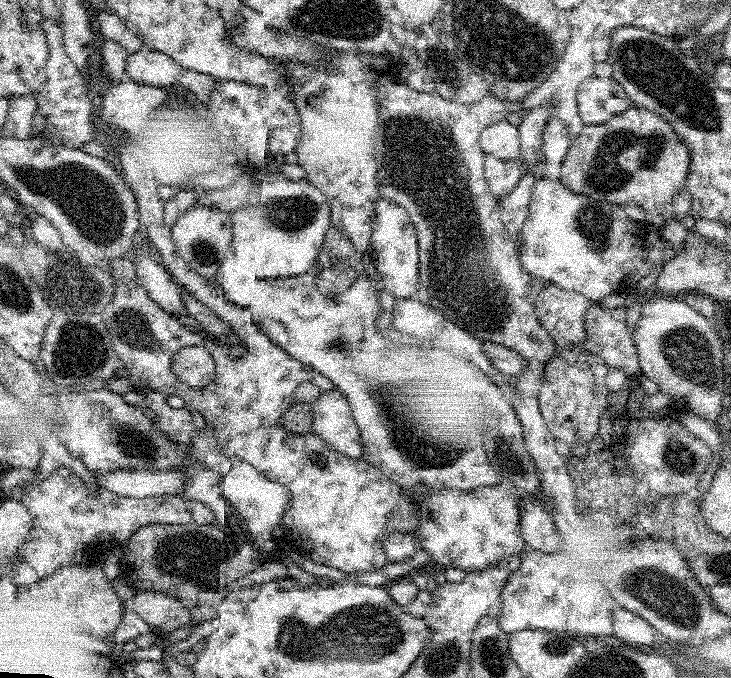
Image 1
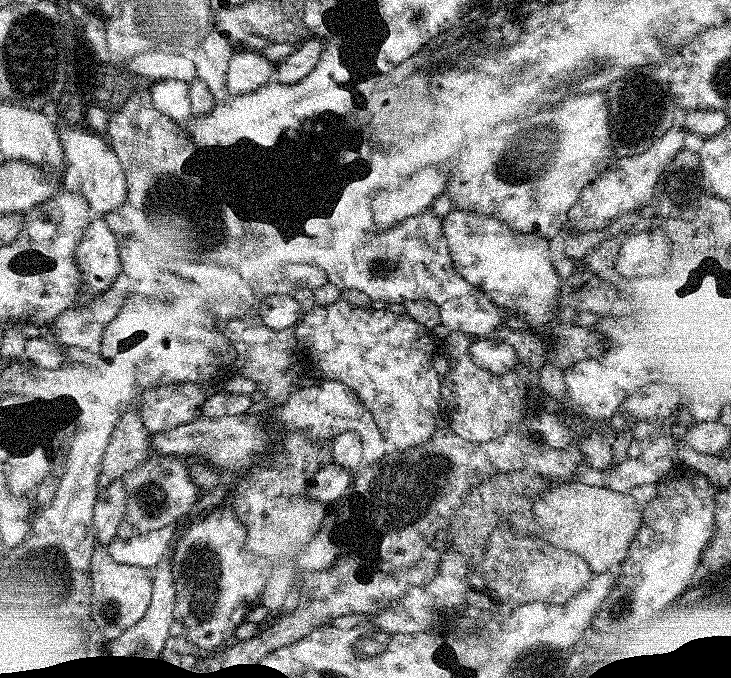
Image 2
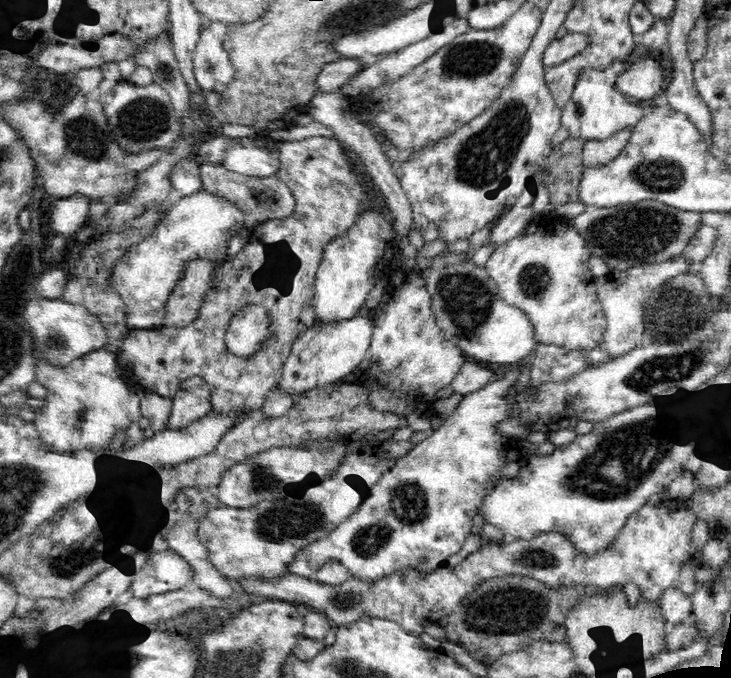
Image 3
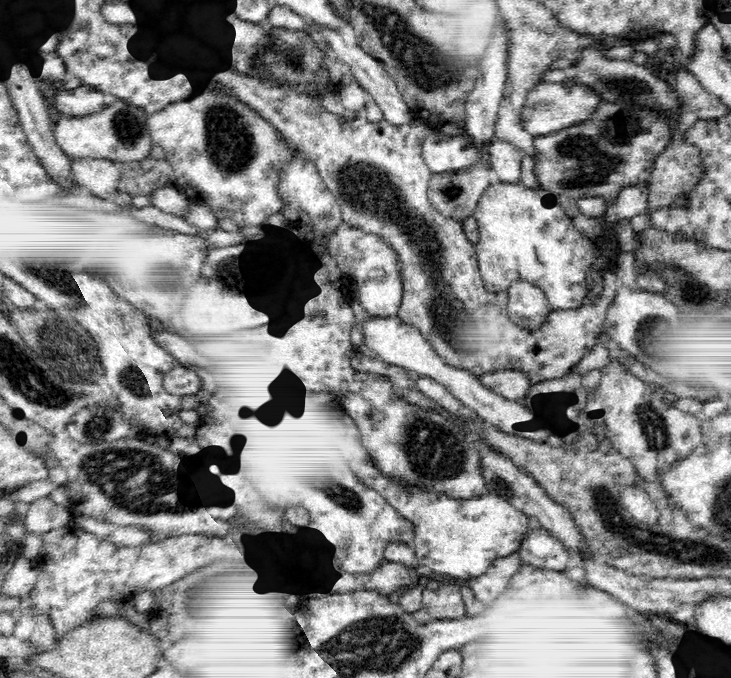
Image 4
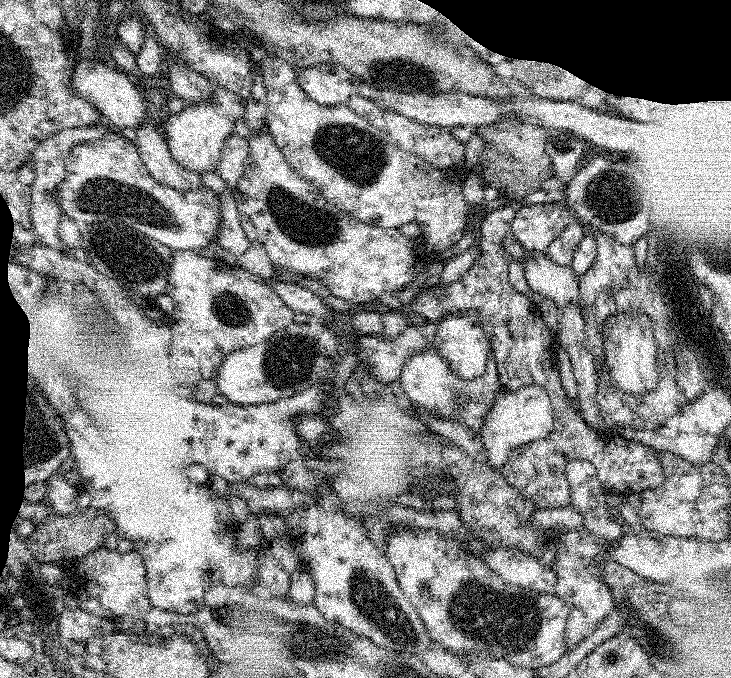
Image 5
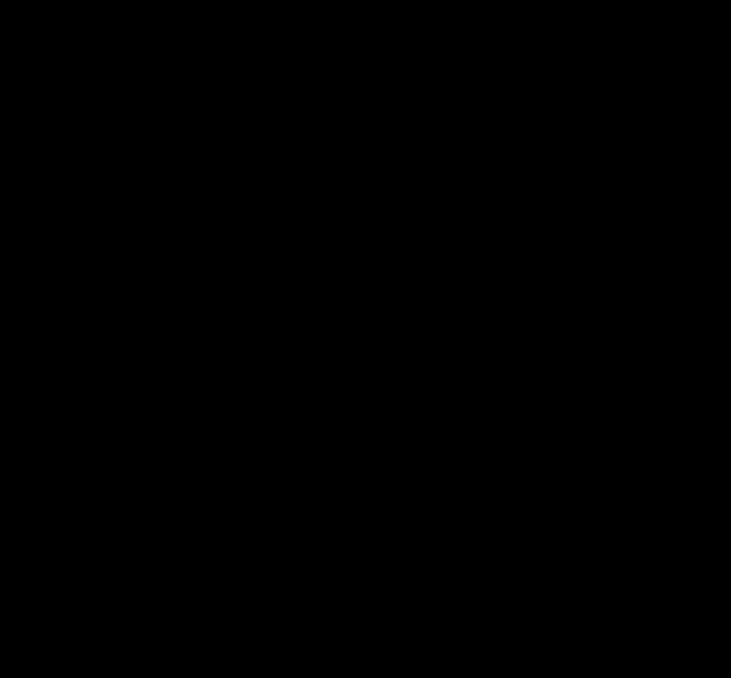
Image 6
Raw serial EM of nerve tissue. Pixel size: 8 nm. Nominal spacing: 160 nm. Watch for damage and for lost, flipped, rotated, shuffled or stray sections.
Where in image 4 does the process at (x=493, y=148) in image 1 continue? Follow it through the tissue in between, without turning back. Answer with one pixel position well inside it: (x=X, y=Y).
(x=450, y=154)

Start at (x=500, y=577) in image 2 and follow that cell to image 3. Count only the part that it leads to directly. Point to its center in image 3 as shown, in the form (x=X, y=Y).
(x=533, y=671)

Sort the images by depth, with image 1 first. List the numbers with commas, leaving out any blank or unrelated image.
1, 4, 3, 5, 2

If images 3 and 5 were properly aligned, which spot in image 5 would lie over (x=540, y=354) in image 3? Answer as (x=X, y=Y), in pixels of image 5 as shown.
(x=223, y=394)

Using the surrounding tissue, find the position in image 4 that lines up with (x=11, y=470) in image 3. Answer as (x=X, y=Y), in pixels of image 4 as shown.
(x=718, y=460)

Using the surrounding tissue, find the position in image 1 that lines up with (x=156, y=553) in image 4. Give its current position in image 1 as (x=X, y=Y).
(x=135, y=501)

